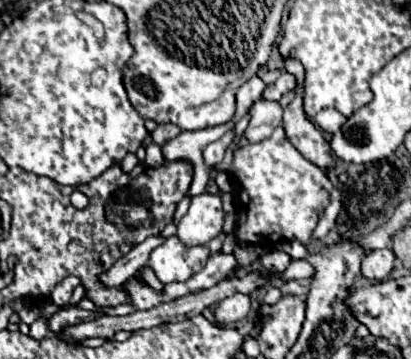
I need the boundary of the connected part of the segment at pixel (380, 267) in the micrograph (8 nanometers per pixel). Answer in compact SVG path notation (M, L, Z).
M391 249L369 251L363 259L363 277L367 279L387 279L395 267L395 253Z

